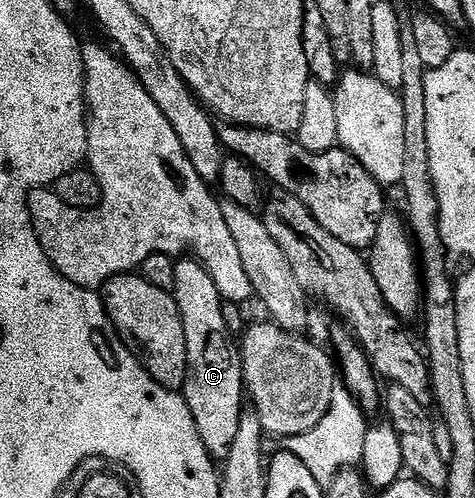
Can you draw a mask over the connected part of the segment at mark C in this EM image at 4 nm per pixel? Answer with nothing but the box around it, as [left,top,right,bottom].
[172,259,247,463]

